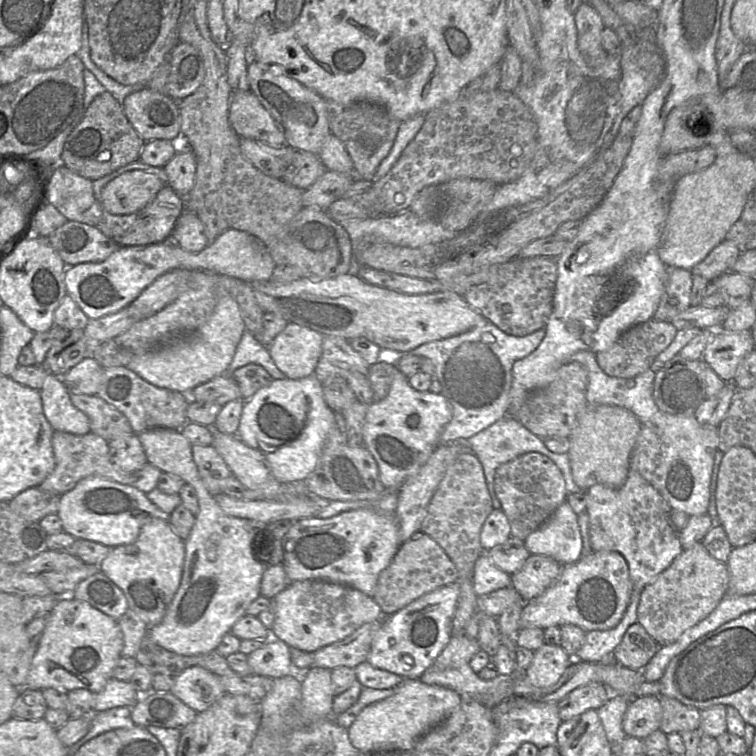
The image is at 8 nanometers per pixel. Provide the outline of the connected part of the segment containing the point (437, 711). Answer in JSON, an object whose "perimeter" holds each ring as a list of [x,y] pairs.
{"perimeter":[[[404,678],[394,687],[391,696],[361,710],[347,728],[348,736],[351,744],[360,752],[408,750],[422,735],[445,720],[460,702],[460,695],[450,688]]]}

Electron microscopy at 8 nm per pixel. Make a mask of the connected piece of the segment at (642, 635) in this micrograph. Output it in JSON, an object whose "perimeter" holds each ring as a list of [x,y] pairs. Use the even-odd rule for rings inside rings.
{"perimeter":[[[636,622],[627,629],[612,657],[621,666],[642,671],[659,648],[660,645]]]}

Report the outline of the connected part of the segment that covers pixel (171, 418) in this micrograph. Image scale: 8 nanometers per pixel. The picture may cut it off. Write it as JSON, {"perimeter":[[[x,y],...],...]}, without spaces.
{"perimeter":[[[127,367],[104,368],[102,384],[97,395],[122,412],[137,434],[154,428],[181,430],[188,422],[189,396],[186,393],[157,387]]]}

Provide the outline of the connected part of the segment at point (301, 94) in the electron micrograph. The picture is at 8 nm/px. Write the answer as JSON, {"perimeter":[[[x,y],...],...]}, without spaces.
{"perimeter":[[[253,58],[248,59],[247,71],[250,90],[281,127],[286,144],[296,150],[318,155],[324,140],[331,133],[327,100],[296,79],[284,75],[276,67],[270,67]]]}

